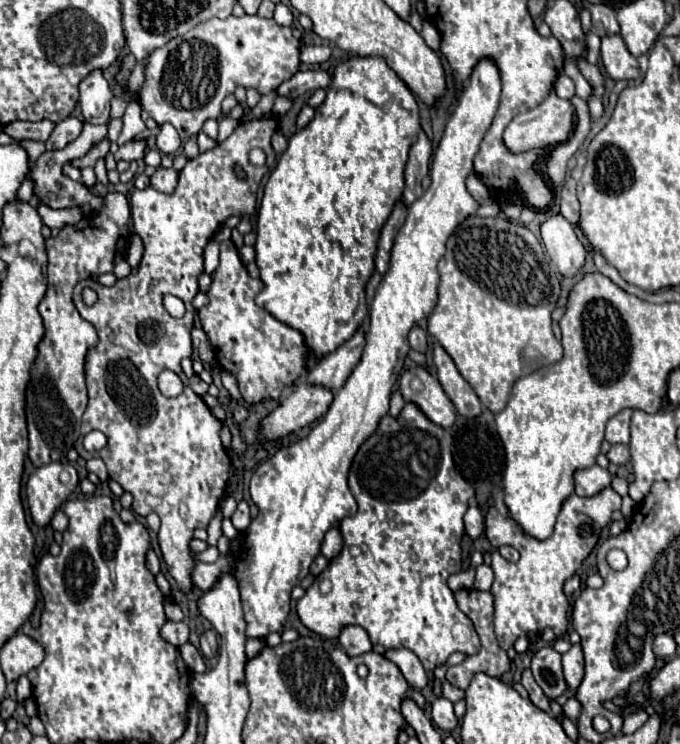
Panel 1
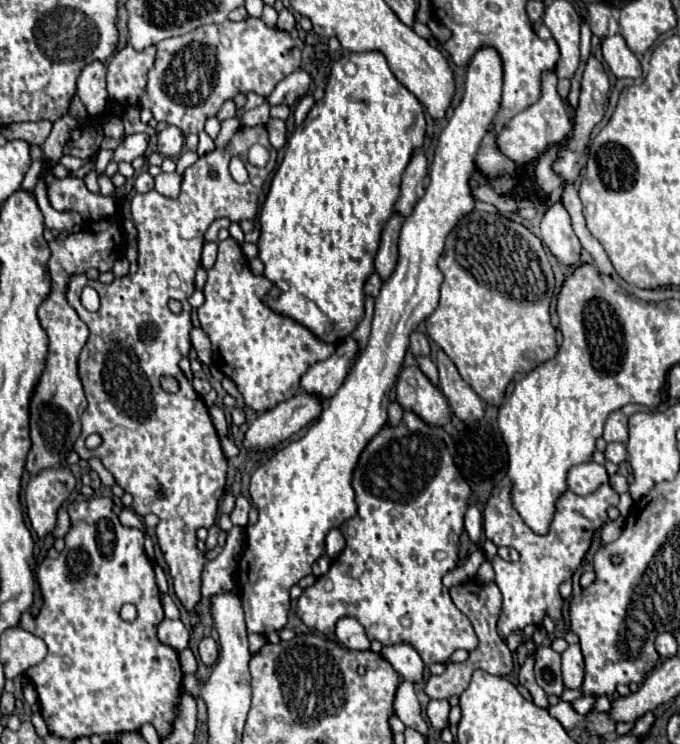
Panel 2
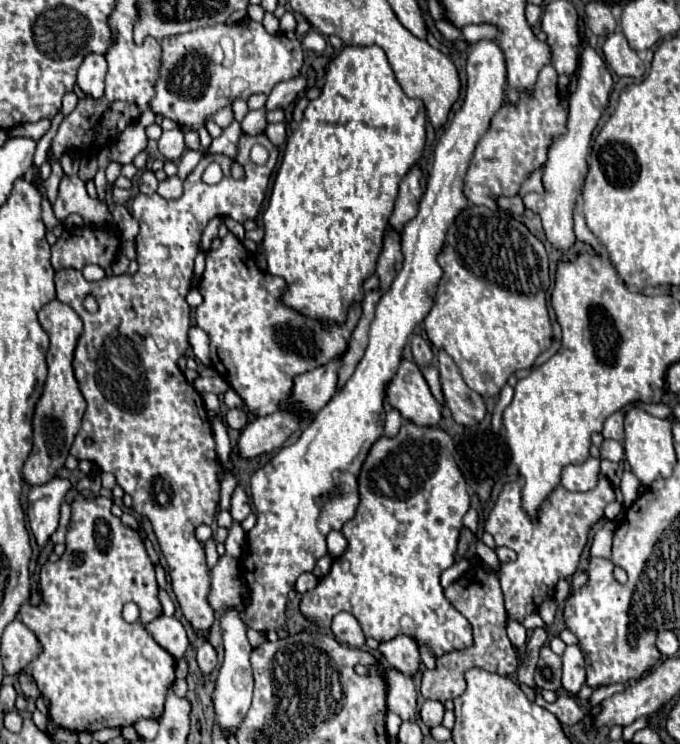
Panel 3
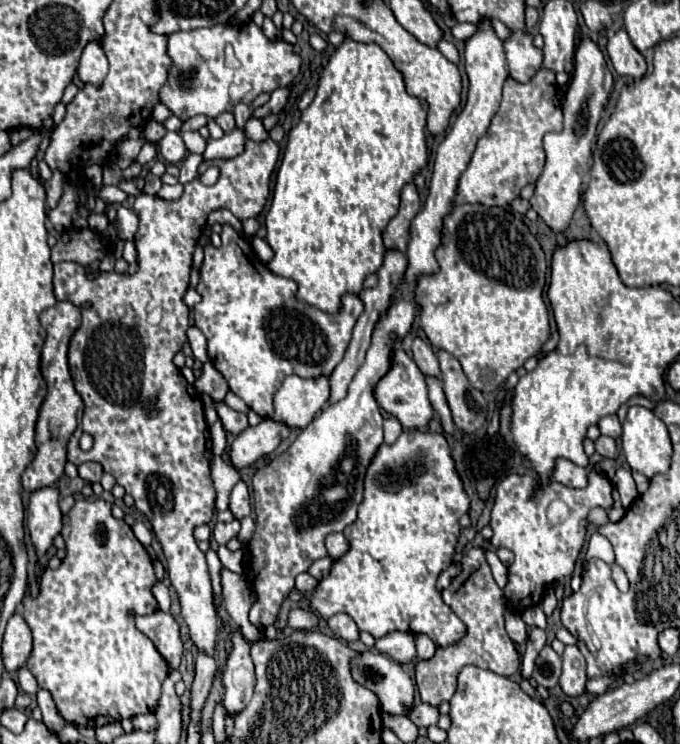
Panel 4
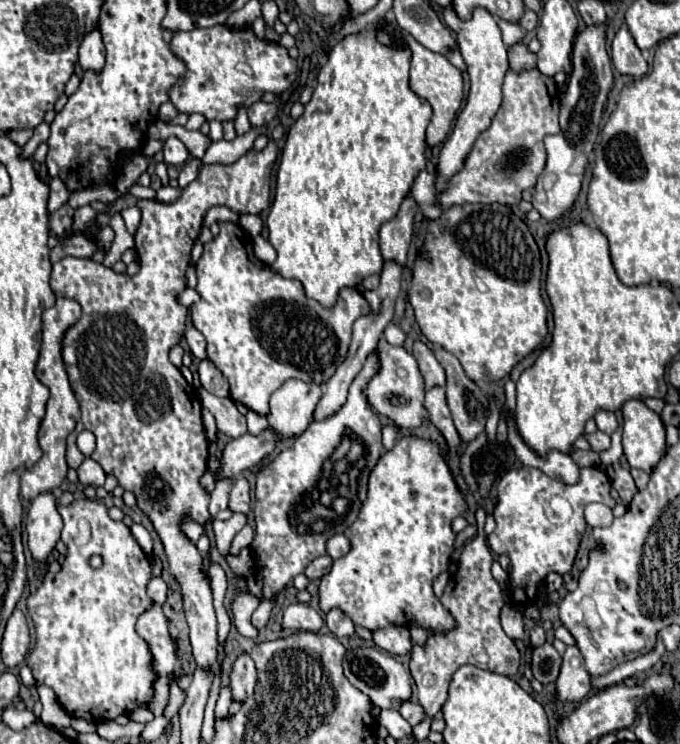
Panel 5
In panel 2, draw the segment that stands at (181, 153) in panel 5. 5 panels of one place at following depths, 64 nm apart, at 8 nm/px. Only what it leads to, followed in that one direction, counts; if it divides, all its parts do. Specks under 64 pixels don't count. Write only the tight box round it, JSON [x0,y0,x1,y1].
[158,126,184,158]

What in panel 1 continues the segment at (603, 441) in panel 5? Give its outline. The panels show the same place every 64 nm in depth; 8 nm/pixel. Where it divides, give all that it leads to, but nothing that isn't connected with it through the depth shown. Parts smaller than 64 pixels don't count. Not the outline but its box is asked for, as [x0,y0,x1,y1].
[608,444,630,464]

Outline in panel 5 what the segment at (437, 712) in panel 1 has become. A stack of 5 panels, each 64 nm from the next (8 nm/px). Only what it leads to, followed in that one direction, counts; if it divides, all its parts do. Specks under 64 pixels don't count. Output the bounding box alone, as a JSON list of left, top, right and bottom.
[398,702,424,726]

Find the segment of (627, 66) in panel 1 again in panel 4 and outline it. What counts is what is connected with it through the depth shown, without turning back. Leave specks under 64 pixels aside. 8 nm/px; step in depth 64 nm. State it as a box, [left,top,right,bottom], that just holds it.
[608,30,646,78]

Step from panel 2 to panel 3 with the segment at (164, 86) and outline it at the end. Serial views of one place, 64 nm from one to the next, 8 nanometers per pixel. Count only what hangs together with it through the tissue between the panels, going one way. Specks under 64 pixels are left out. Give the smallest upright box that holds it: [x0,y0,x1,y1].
[150,20,302,130]

